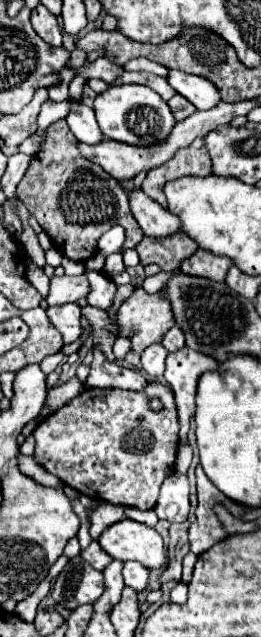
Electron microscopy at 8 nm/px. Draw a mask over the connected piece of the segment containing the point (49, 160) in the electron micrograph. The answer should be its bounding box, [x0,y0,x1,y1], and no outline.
[17,119,143,261]

